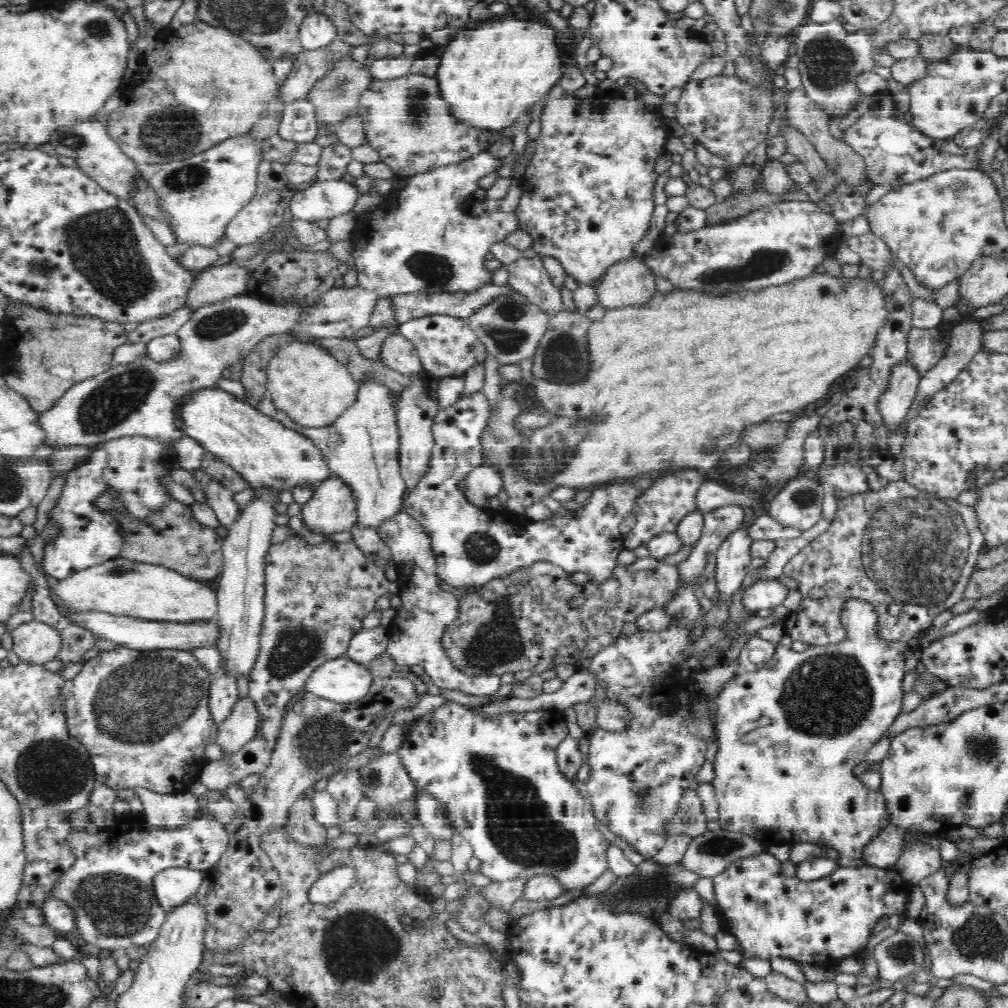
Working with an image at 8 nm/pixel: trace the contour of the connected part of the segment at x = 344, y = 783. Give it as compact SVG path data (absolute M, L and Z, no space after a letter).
M358 769L334 773L325 788L336 802L341 822L353 818L354 807L362 798Z

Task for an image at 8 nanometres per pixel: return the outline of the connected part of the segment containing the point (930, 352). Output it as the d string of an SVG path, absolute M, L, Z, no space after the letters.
M910 329L907 345L908 357L924 376L927 370L934 368L942 358L942 349L939 345L936 329Z

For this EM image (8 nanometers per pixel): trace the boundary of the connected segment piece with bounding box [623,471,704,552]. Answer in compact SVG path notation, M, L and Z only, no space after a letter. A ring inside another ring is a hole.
M681 471L676 475L667 475L662 478L654 478L654 486L642 494L641 502L638 502L635 514L636 524L633 530L624 535L624 549L628 552L636 551L645 545L648 540L662 532L675 532L680 525L681 518L697 510L694 498L704 480L696 471Z

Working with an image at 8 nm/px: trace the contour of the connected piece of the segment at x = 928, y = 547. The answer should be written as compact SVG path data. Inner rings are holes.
M897 481L890 483L886 488L875 491L870 497L864 498L852 498L846 499L839 498L839 510L836 516L835 522L831 525L828 533L822 534L815 542L812 542L806 549L802 550L800 554L790 559L790 562L786 564L783 570L784 576L794 578L799 586L798 589L805 597L803 606L796 612L793 613L788 620L784 621L785 634L791 636L793 640L798 642L807 642L811 646L830 646L830 645L841 645L842 642L849 640L849 630L845 625L845 612L847 607L853 601L859 601L860 603L866 603L872 607L872 611L876 613L875 625L873 628L873 635L882 642L900 642L903 645L907 645L910 640L918 638L926 633L926 630L930 630L933 627L932 622L938 614L943 611L951 610L956 604L965 599L966 588L969 584L971 574L978 570L978 556L983 552L984 548L984 536L979 530L980 517L978 517L978 511L975 507L966 506L966 504L960 504L960 502L948 502L935 497L930 497L926 492L920 491L918 488L911 486L910 484L903 481ZM816 588L824 588L826 596L821 600L811 600L808 598L809 592L816 590ZM896 604L900 606L900 614L890 614L890 606Z

